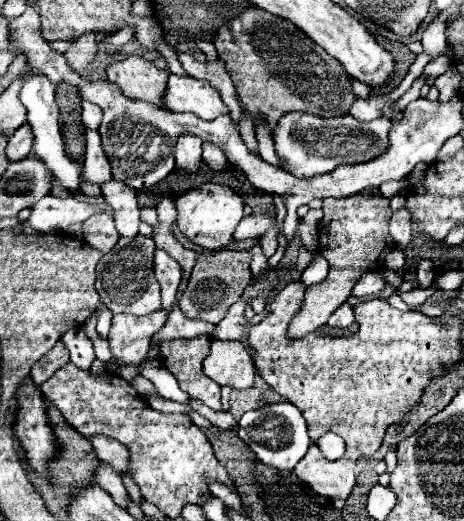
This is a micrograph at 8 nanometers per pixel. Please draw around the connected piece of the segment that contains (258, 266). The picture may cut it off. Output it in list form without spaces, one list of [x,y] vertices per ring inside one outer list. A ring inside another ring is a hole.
[[[254,247],[250,253],[254,255],[254,259],[252,259],[252,275],[258,277],[268,267],[268,257],[262,253],[260,247]]]

